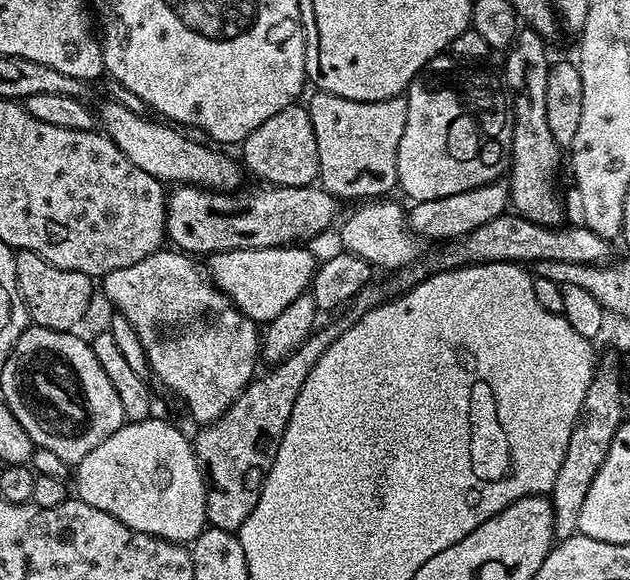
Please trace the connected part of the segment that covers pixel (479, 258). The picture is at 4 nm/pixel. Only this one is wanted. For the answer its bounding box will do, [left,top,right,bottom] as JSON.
[393,212,611,291]

